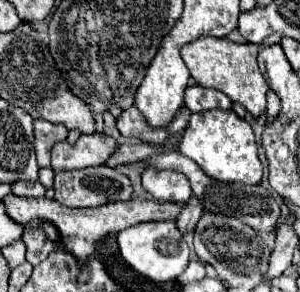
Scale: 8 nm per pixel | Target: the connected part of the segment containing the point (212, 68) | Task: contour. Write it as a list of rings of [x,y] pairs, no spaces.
[[[201,37],[201,39],[185,45],[181,49],[181,57],[183,57],[187,69],[191,71],[191,77],[197,81],[197,85],[219,89],[231,101],[241,103],[253,117],[259,117],[265,111],[265,93],[267,93],[269,85],[267,85],[263,73],[259,73],[259,67],[257,67],[257,61],[255,61],[257,51],[259,51],[259,45],[255,45],[255,43],[233,43],[227,37],[219,37],[219,39],[217,37]]]

